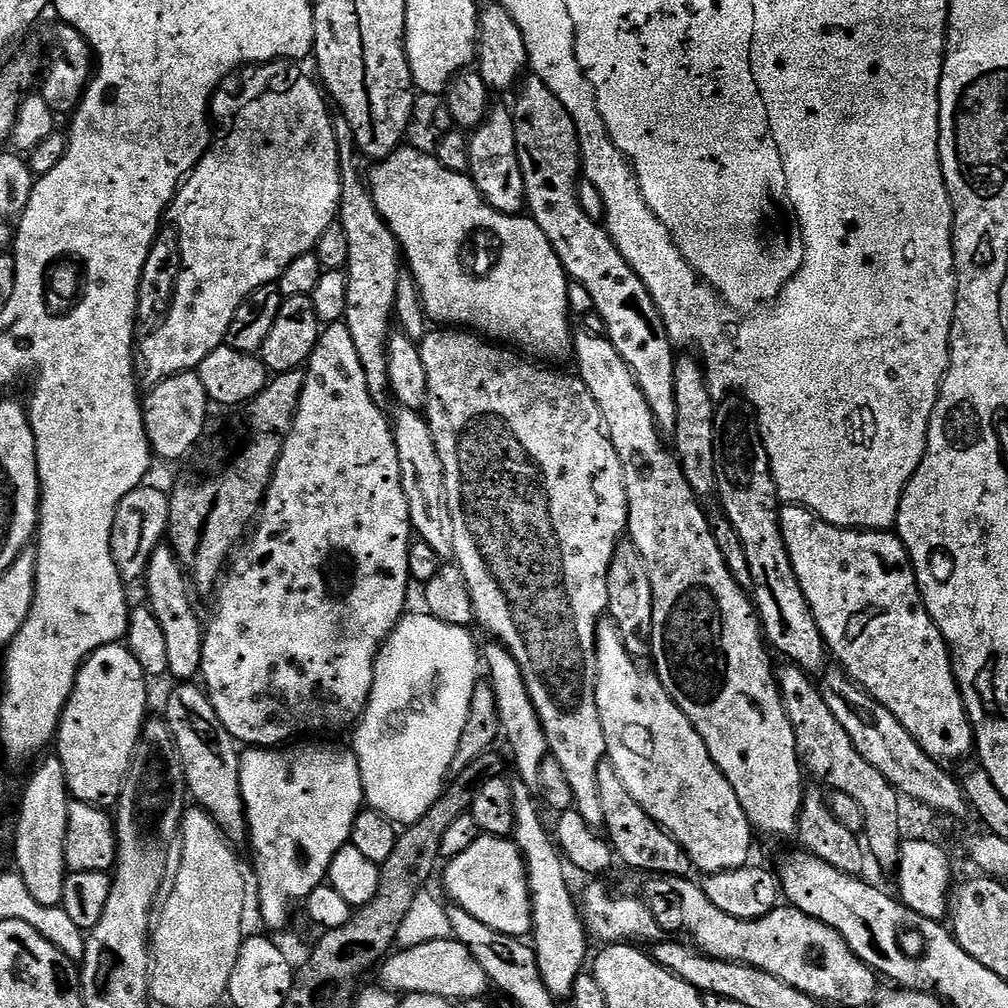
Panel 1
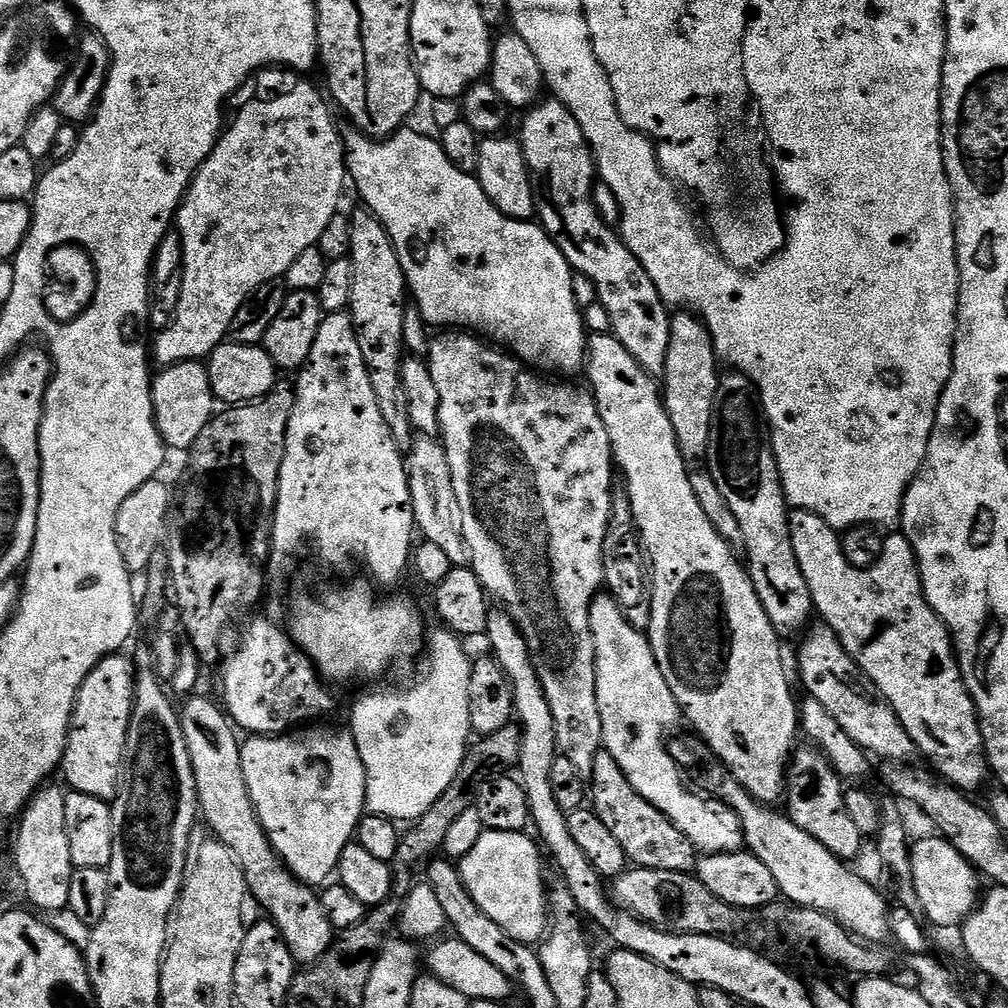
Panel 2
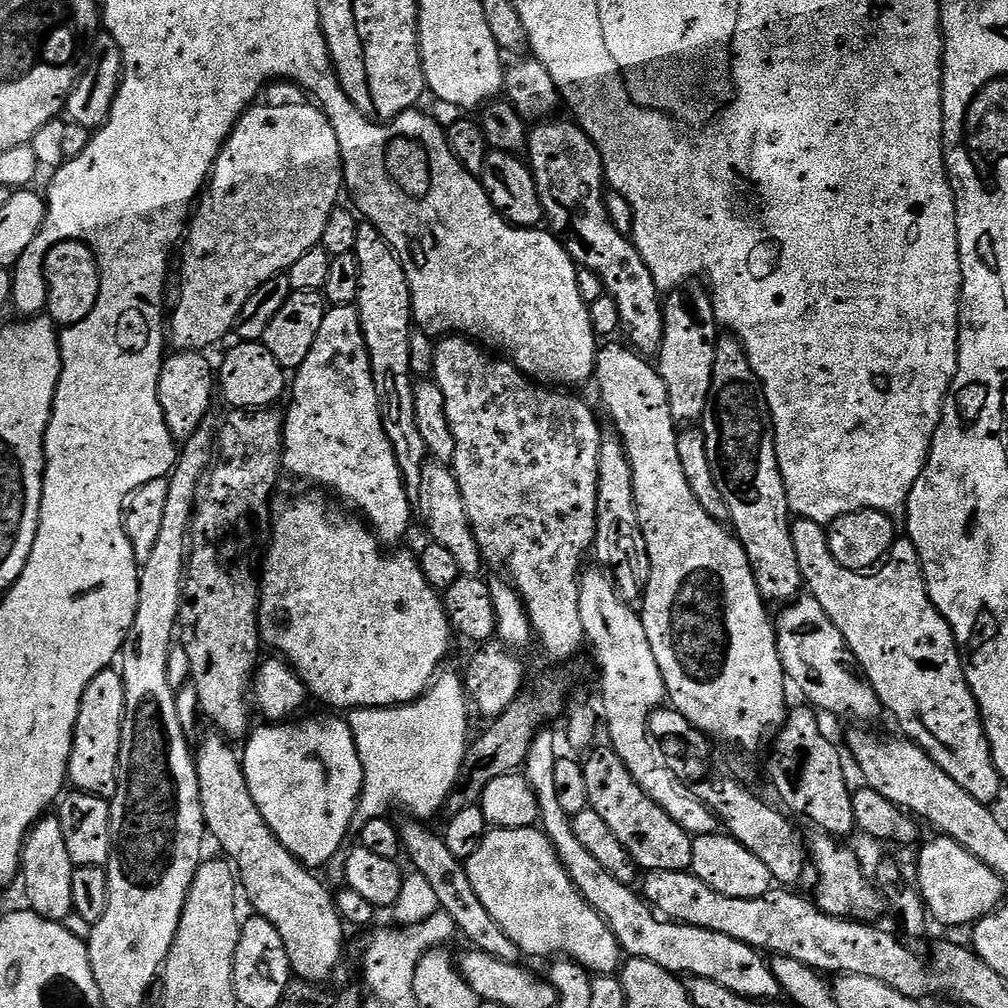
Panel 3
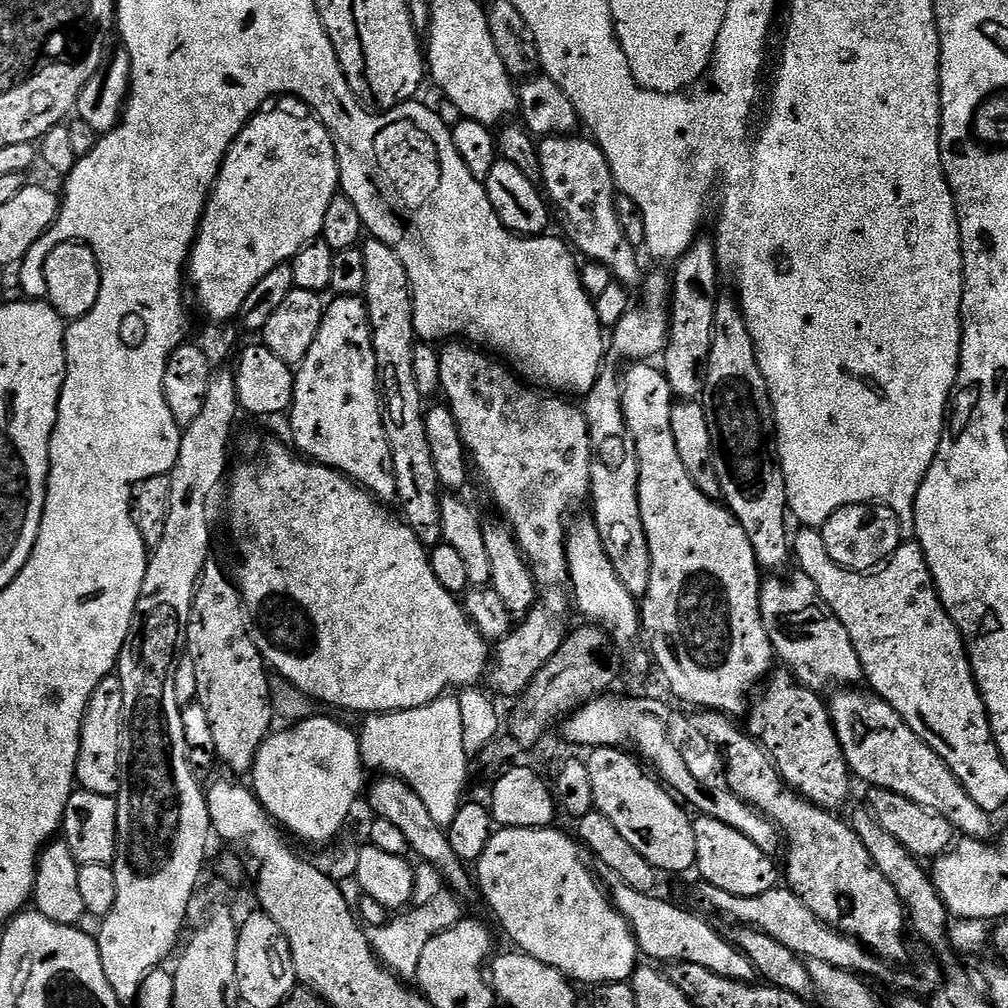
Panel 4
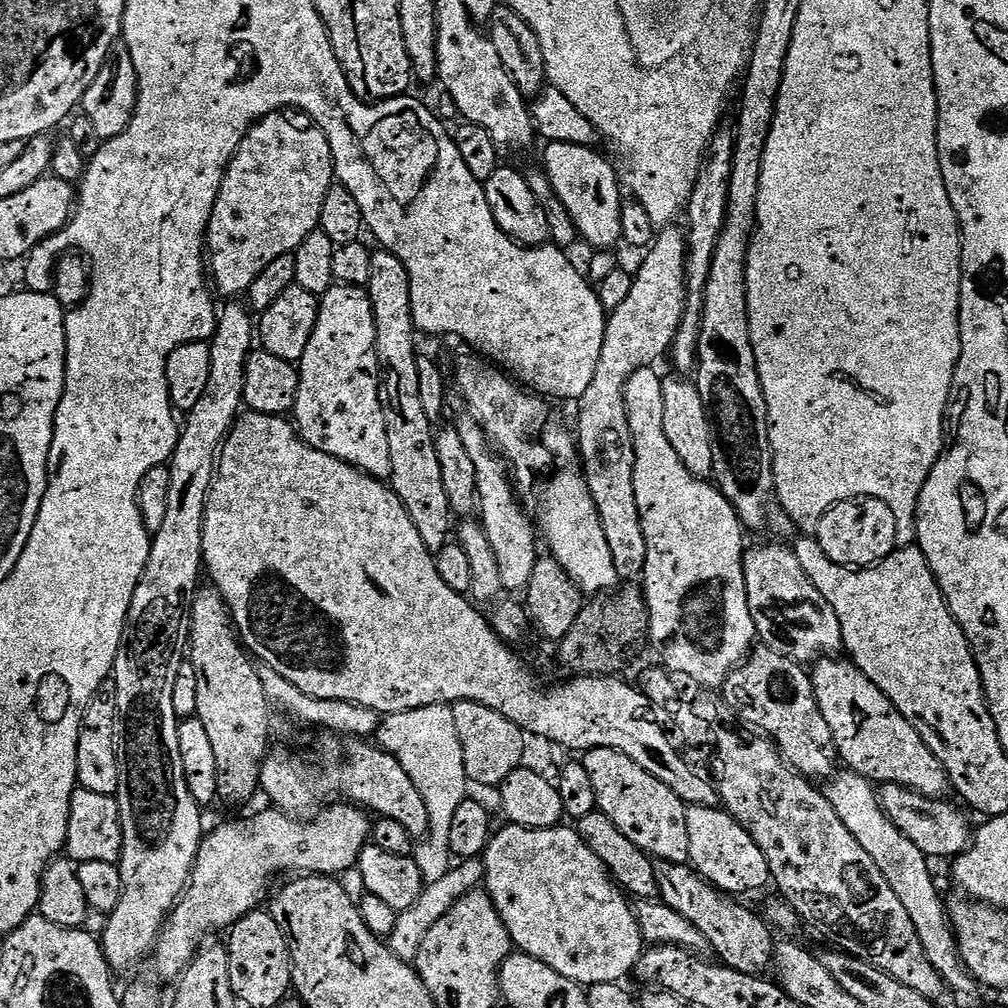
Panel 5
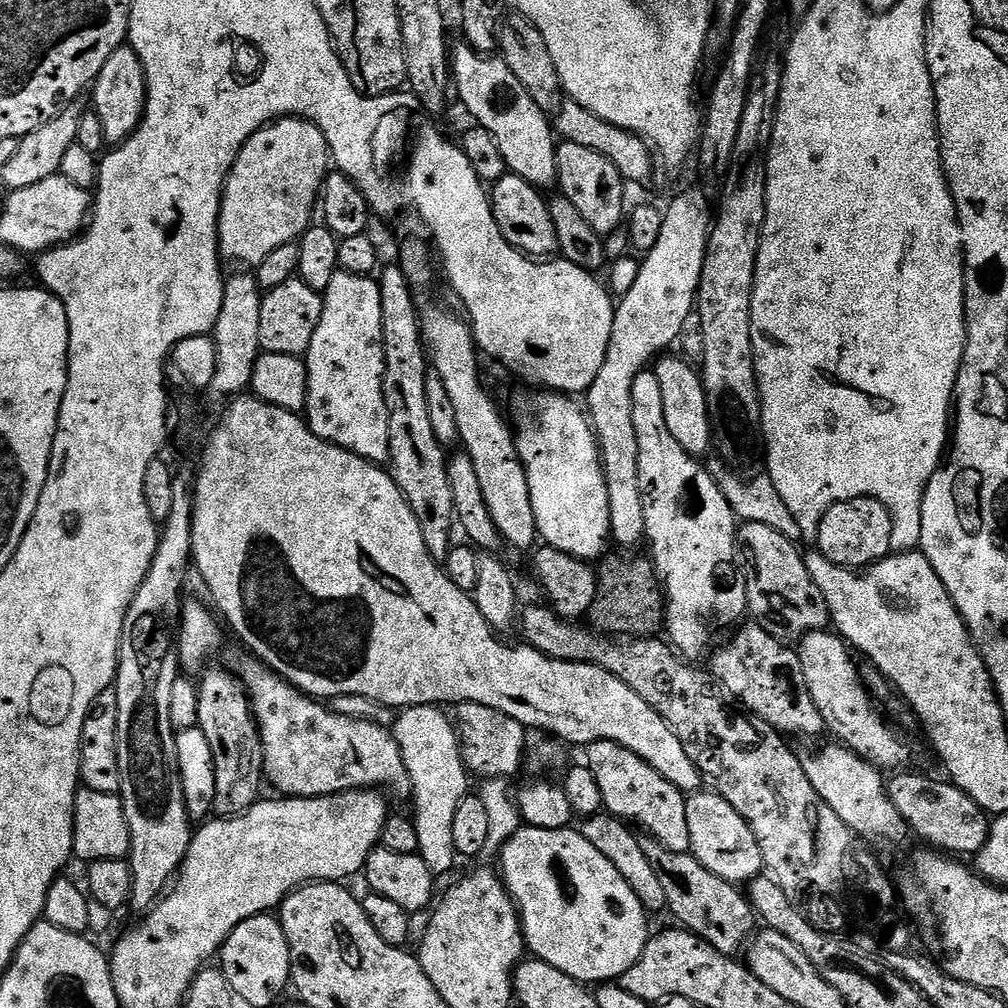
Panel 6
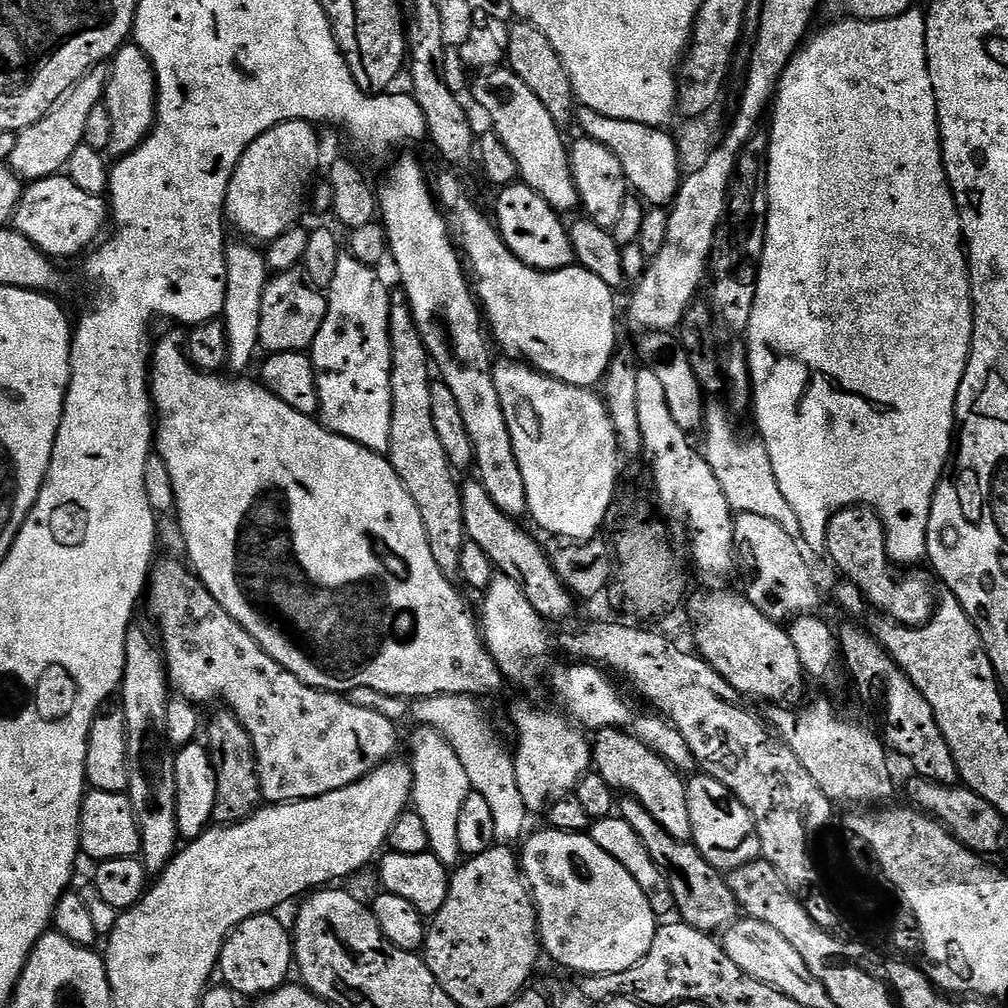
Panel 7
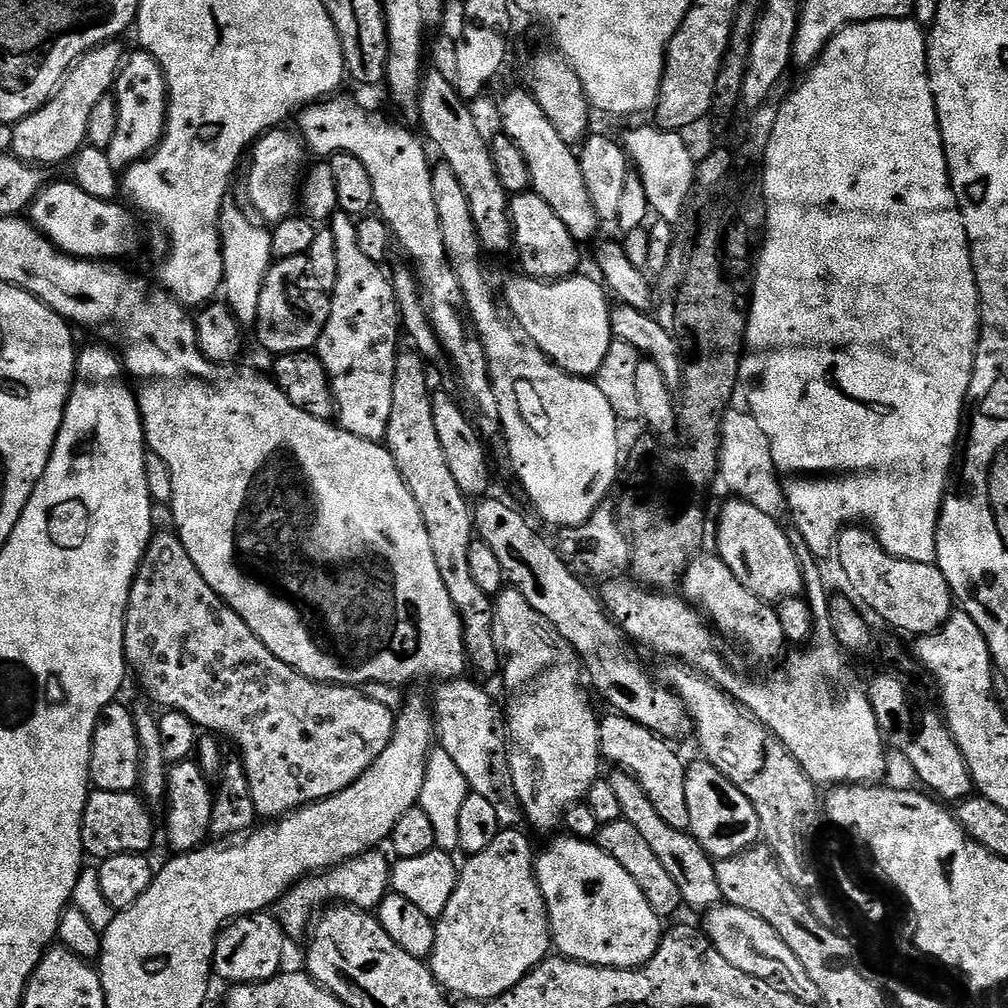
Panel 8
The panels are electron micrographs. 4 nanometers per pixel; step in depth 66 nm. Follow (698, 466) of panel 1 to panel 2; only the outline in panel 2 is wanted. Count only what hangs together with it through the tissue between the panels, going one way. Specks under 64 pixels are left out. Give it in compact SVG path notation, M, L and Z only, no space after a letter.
M680 310L672 316L670 350L666 350L666 366L662 377L662 395L667 416L674 427L679 452L685 463L700 463L707 457L710 422L713 420L714 398L720 385L722 368L716 359L712 336L704 321L691 311Z

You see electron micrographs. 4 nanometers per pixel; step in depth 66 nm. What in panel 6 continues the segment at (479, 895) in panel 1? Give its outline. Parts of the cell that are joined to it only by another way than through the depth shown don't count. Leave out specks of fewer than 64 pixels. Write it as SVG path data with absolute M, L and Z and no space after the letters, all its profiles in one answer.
M522 826L510 837L499 852L499 875L520 914L520 926L524 930L527 951L535 959L544 960L550 966L562 970L570 978L588 986L619 981L620 977L638 962L642 950L648 945L649 913L645 912L638 894L630 890L630 882L614 870L610 858L606 858L575 827L562 830L542 830Z

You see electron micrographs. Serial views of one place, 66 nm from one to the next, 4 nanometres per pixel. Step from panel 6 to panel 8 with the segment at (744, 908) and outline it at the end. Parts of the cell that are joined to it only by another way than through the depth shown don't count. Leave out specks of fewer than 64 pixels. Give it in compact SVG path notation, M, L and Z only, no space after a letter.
M619 770L613 771L607 777L610 786L614 786L614 794L618 797L618 803L622 805L622 818L630 822L642 834L642 839L650 845L650 850L658 857L658 862L662 862L662 867L670 873L670 878L674 878L678 886L678 894L683 907L693 908L697 914L703 914L709 908L717 907L721 903L720 891L718 890L718 878L716 877L716 865L706 850L688 832L674 830L674 826L669 826L660 815L658 810L654 810L654 805L650 803L650 798L646 798L646 790L638 786L638 782L628 772Z

